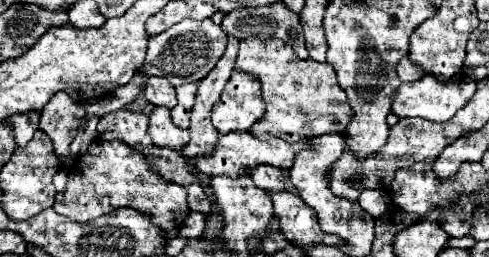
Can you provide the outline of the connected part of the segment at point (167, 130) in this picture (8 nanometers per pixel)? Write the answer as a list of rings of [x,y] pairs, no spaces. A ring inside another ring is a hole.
[[[155,107],[149,115],[149,135],[157,147],[169,147],[179,151],[189,141],[189,131],[179,129],[169,115],[167,107]]]

